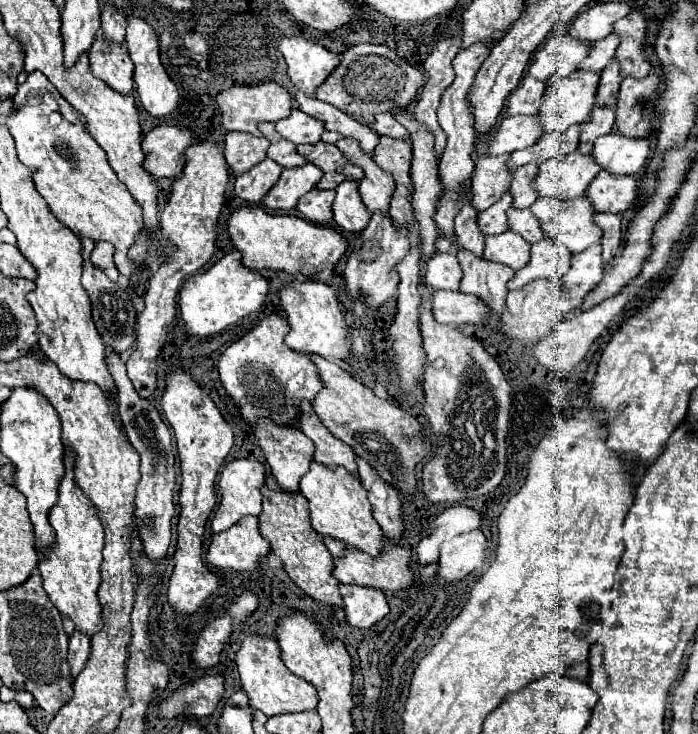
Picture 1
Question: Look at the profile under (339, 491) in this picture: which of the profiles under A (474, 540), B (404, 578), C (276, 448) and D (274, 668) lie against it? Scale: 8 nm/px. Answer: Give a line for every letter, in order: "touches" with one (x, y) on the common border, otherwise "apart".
A: apart
B: touches (364, 551)
C: touches (303, 475)
D: apart

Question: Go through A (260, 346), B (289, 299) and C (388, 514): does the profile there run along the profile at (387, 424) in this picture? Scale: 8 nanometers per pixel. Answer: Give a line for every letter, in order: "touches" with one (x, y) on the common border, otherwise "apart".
A: touches (317, 373)
B: touches (322, 356)
C: touches (379, 473)

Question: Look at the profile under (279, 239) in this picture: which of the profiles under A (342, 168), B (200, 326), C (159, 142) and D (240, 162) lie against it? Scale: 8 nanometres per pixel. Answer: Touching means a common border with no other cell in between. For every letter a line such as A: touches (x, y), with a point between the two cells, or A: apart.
A: apart
B: touches (242, 263)
C: apart
D: apart

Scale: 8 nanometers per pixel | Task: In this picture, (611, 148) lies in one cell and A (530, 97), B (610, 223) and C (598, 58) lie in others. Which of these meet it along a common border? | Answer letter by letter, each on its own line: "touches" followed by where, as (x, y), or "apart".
A: apart
B: apart
C: apart

